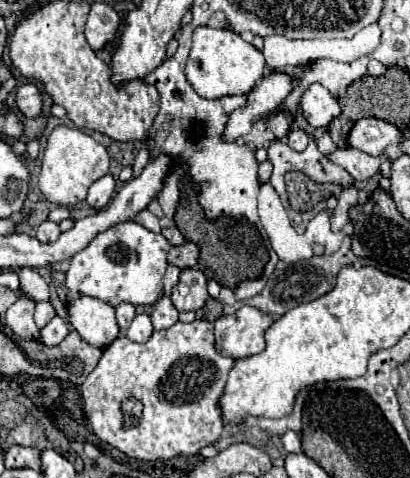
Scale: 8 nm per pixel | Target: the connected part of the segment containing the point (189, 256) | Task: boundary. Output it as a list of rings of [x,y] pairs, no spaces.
[[[192,242],[172,246],[168,252],[168,262],[176,264],[178,268],[196,268],[198,266],[198,246]]]

